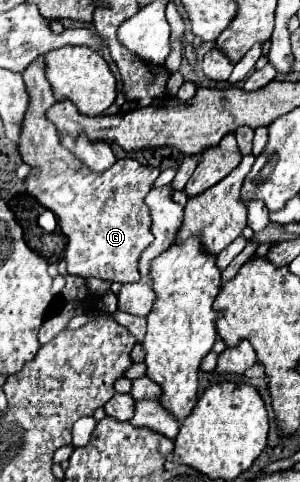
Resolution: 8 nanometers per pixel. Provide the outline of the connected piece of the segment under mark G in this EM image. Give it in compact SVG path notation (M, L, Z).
M42 57L34 59L26 67L22 77L24 77L28 97L30 97L30 103L28 103L28 109L24 115L24 123L20 127L20 141L18 141L18 151L20 151L22 161L32 167L32 171L24 179L26 193L30 197L34 197L42 207L50 209L56 215L58 227L68 237L68 245L66 245L68 271L72 275L80 275L84 279L96 277L102 281L120 281L120 283L140 281L142 277L138 273L136 263L138 263L140 251L144 251L144 247L148 247L152 243L152 231L150 231L152 219L150 219L150 211L144 203L144 197L152 189L154 179L160 175L160 169L142 165L136 159L116 159L114 167L106 169L104 173L90 171L78 157L74 157L68 149L64 149L60 145L56 125L46 119L46 111L56 103L56 99L52 95L52 87L48 87L46 75L44 75L44 59Z

